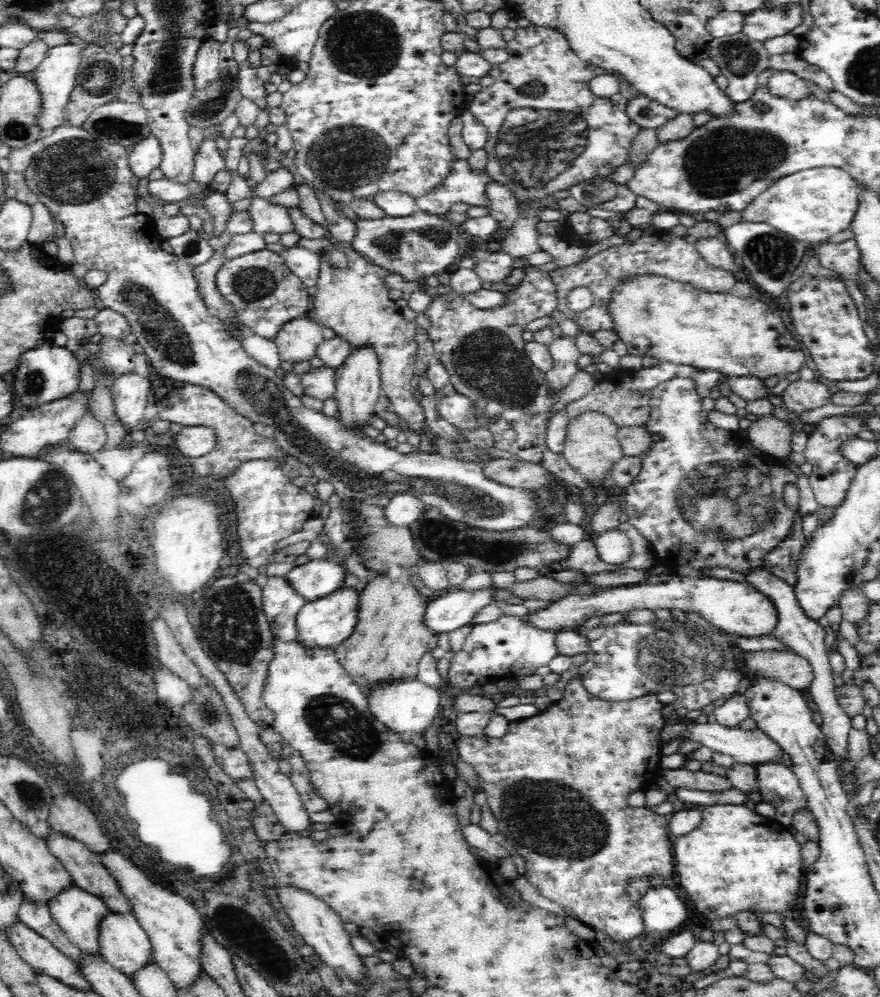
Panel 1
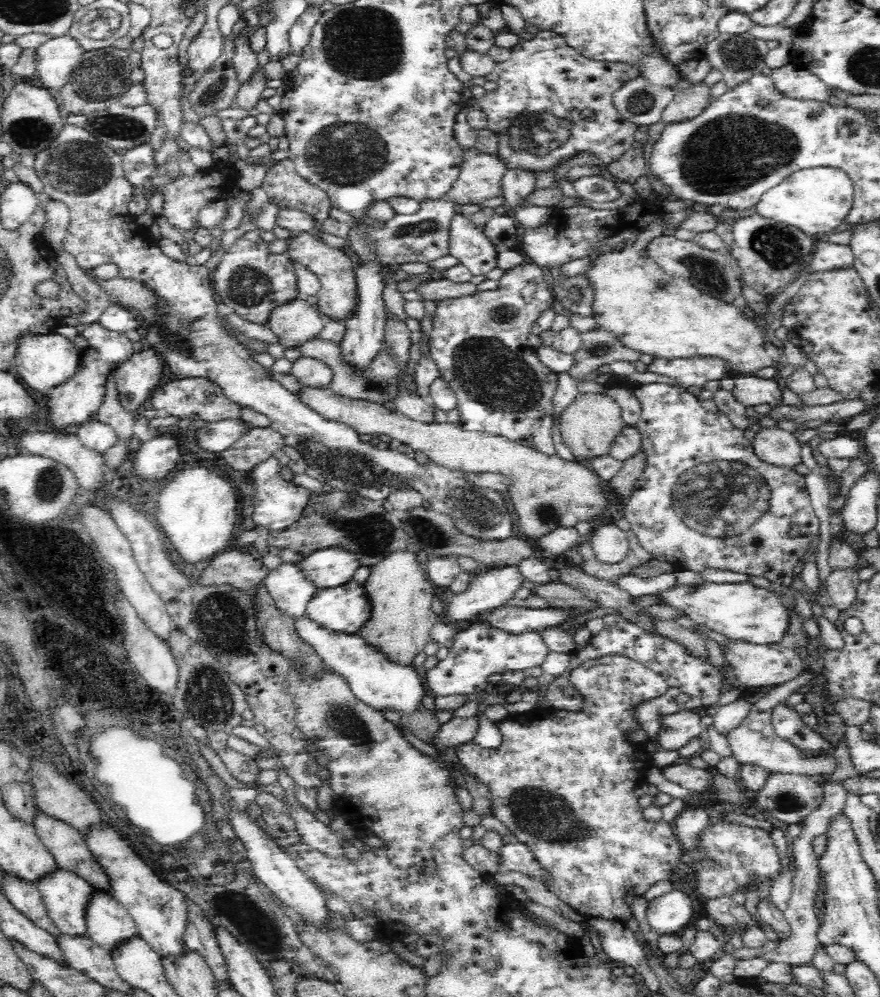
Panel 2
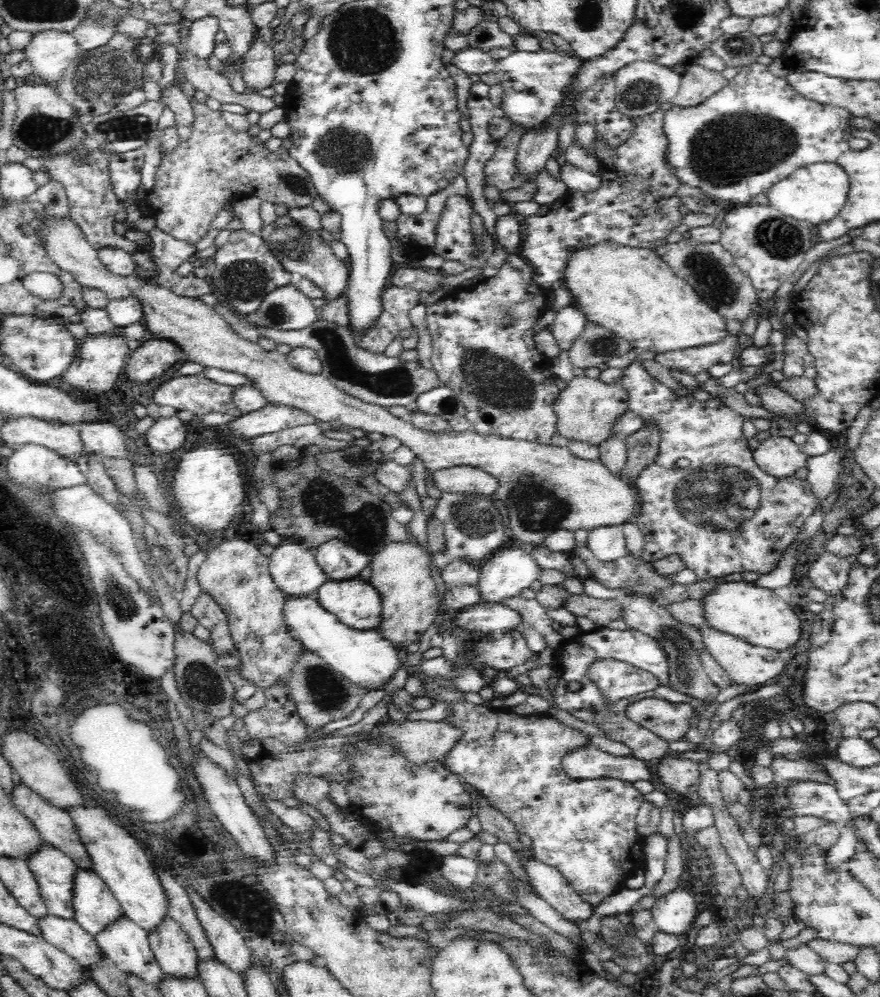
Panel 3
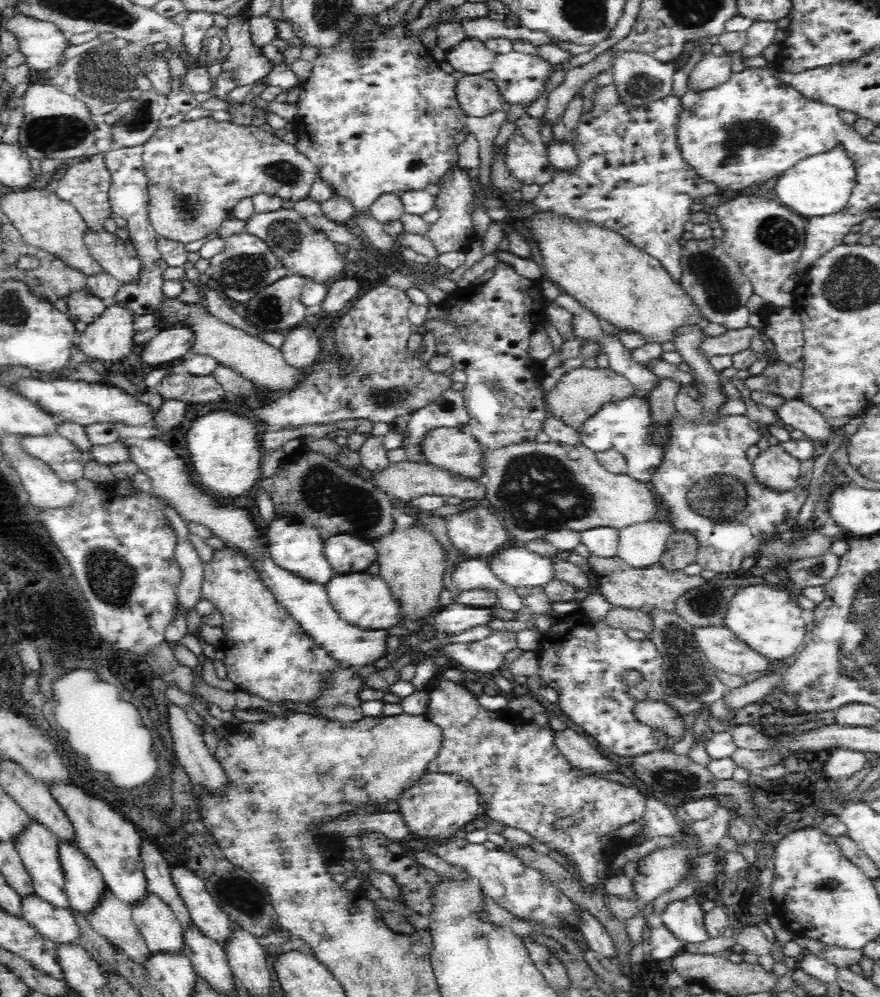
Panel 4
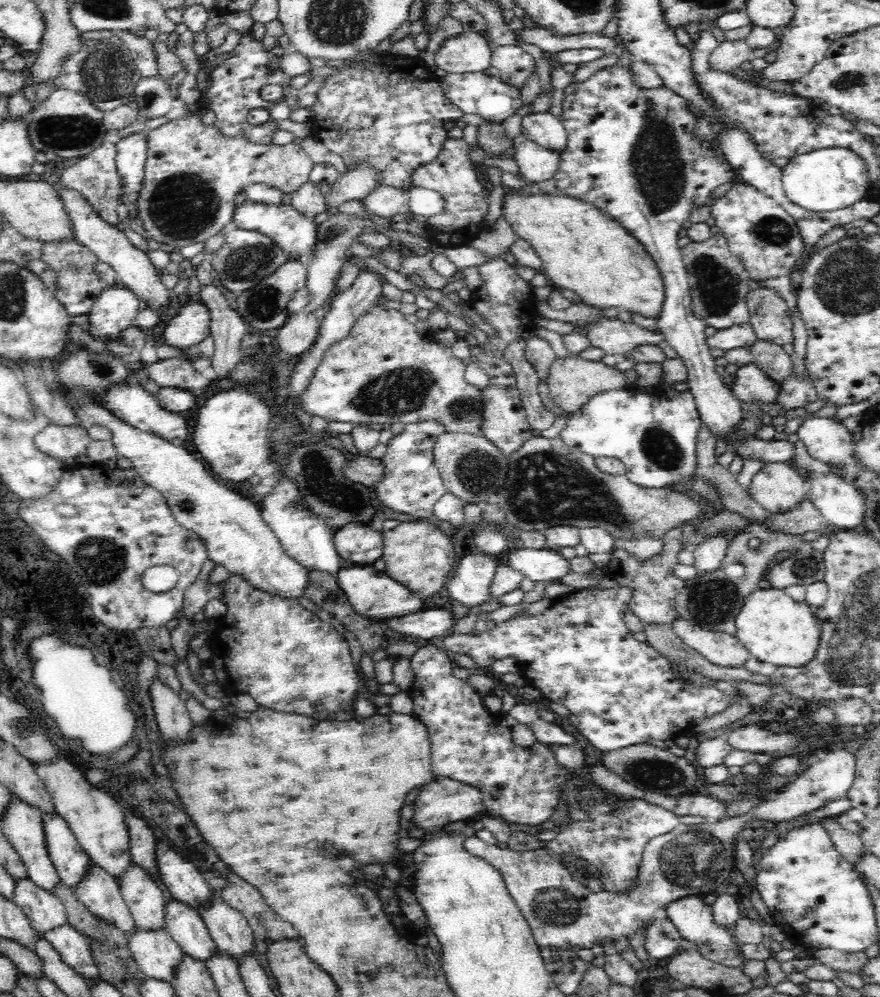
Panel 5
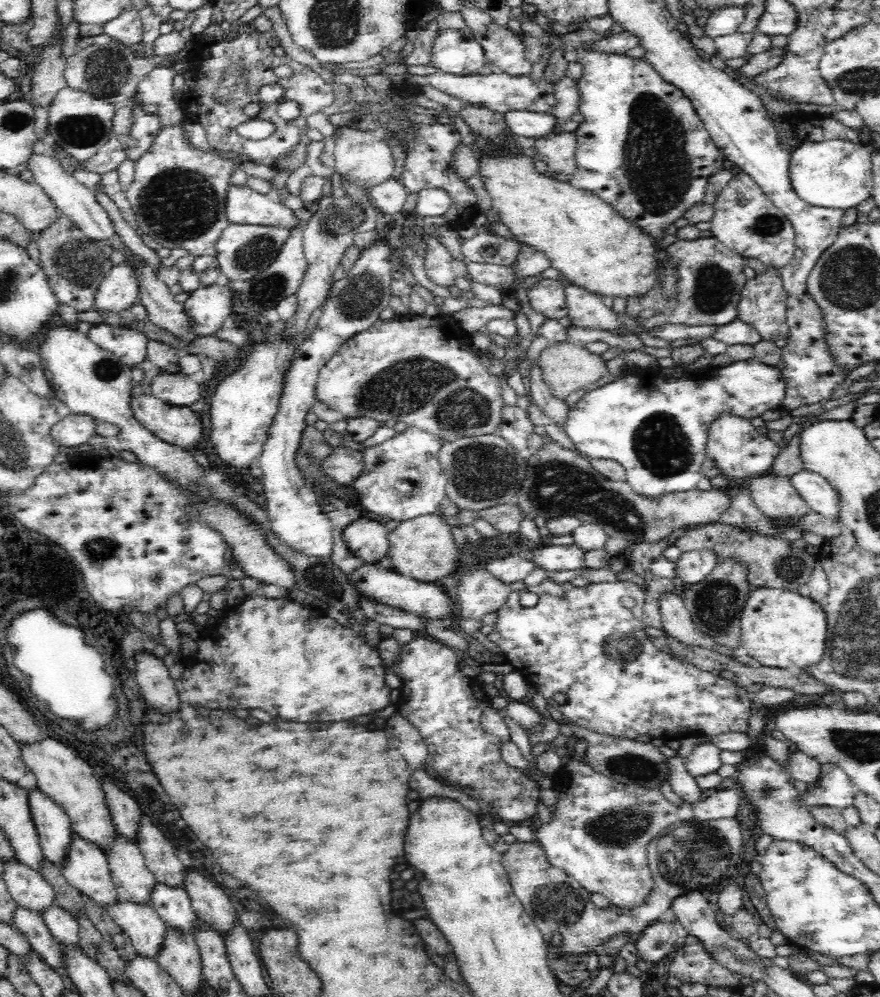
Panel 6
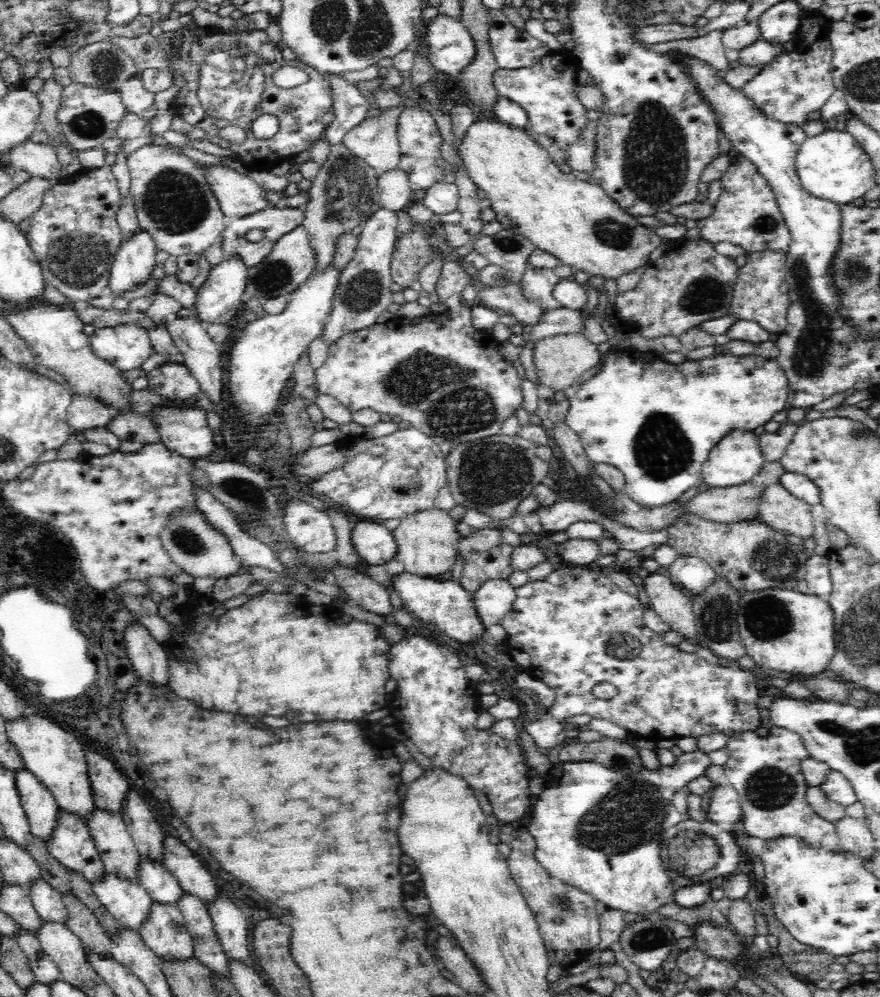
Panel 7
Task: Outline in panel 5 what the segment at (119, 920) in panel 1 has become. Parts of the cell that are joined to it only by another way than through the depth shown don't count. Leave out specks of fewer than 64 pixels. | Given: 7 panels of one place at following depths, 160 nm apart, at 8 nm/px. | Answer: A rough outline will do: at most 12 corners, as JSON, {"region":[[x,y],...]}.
{"region":[[43,815],[46,849],[70,889],[92,860],[66,820]]}

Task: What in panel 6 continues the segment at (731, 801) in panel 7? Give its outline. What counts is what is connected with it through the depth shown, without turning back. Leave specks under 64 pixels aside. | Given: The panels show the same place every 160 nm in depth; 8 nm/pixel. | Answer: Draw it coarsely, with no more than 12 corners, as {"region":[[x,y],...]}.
{"region":[[736,784],[692,804],[696,819],[735,818],[742,791]]}

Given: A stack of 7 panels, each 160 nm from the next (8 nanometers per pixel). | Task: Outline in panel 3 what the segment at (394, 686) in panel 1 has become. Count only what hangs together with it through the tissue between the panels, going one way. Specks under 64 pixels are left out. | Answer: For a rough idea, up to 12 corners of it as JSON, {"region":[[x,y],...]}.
{"region":[[317,591],[284,596],[285,623],[307,650],[368,692],[402,653],[378,629],[354,630]]}

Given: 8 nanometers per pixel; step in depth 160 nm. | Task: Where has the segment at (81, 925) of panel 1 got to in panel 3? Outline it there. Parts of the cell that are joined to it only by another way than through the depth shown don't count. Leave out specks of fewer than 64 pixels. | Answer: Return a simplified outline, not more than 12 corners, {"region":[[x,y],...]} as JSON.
{"region":[[45,843],[28,862],[48,915],[73,920],[76,864]]}

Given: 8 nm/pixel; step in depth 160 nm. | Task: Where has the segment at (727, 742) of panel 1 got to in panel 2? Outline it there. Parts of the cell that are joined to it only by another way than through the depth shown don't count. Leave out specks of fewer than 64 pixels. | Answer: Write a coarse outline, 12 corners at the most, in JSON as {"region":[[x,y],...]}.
{"region":[[807,684],[774,687],[726,734],[735,759],[772,773],[832,775],[833,750],[803,754],[779,738],[769,710]]}

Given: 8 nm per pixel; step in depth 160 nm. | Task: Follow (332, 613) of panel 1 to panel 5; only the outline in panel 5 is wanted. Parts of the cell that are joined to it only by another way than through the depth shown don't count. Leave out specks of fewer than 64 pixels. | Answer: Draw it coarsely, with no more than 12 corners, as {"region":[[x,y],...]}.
{"region":[[373,566],[341,568],[352,610],[384,624],[418,612],[418,594]]}

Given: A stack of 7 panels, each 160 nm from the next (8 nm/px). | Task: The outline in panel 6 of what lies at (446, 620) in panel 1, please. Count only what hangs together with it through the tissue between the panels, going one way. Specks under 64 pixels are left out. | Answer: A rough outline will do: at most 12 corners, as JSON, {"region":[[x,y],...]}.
{"region":[[544,543],[531,561],[545,572],[585,568],[585,550]]}

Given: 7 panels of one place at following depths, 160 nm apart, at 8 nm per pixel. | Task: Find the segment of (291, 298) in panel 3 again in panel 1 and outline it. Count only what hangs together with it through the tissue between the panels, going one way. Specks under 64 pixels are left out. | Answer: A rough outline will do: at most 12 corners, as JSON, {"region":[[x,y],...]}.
{"region":[[308,315],[287,323],[275,343],[280,359],[310,361],[324,327]]}

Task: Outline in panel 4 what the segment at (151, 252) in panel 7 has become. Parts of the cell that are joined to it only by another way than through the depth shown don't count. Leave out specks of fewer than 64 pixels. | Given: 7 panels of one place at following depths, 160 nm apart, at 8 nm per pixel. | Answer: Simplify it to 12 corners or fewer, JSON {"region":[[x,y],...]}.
{"region":[[107,303],[88,325],[80,350],[88,358],[118,362],[135,345],[135,315]]}

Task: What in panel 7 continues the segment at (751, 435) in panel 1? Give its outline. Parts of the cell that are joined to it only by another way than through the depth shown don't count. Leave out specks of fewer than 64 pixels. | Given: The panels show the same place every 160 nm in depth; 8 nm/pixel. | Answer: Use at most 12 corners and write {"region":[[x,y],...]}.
{"region":[[780,483],[763,489],[758,519],[804,540],[810,505]]}

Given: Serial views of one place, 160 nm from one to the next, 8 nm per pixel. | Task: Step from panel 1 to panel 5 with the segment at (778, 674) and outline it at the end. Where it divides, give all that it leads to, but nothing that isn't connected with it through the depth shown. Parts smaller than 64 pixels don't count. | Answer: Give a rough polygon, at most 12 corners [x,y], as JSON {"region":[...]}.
{"region":[[680,614],[670,625],[712,664],[736,668],[751,657],[732,633],[706,630]]}

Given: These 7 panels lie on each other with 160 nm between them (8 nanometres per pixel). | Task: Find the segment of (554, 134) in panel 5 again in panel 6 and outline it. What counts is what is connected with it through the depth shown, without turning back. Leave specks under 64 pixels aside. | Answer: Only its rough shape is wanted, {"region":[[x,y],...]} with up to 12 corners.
{"region":[[505,112],[505,126],[518,136],[552,136],[553,114]]}

